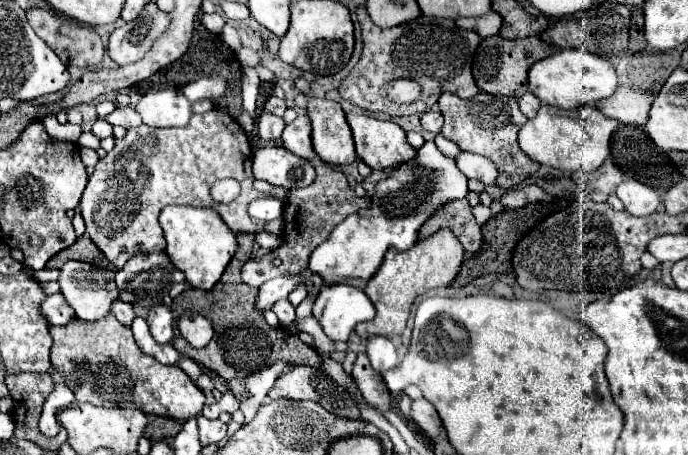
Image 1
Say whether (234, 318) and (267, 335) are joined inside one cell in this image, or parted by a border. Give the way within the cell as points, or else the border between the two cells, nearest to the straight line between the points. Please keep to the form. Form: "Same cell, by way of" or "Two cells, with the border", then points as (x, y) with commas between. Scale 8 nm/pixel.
Same cell, by way of (252, 326)

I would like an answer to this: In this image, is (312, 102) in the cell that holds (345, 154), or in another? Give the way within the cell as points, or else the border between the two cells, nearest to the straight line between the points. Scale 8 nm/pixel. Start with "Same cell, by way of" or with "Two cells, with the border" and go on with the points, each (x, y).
Same cell, by way of (333, 149)

